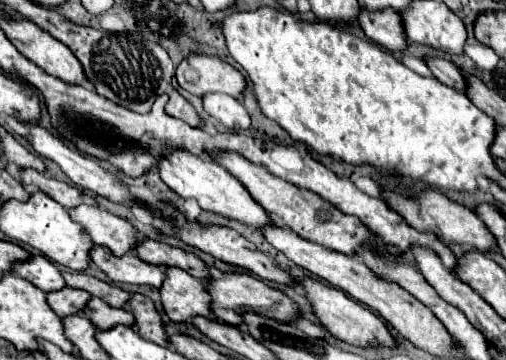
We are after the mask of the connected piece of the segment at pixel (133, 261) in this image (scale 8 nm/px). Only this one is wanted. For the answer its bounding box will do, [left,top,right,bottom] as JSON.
[91,246,165,288]

